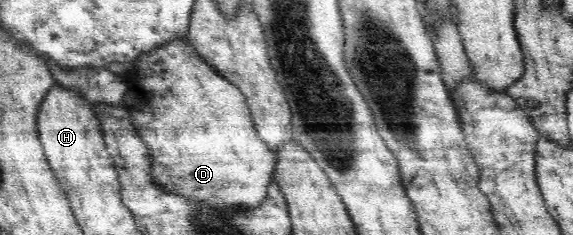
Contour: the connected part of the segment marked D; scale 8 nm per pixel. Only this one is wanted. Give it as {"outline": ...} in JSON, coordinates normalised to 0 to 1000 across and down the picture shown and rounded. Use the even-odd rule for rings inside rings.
{"outline":[[[326,157],[246,234],[232,277],[211,460],[225,481],[241,587],[260,634],[265,774],[295,826],[325,830],[325,847],[342,868],[349,902],[375,885],[377,902],[449,885],[455,851],[462,851],[466,800],[476,774],[483,647],[449,579],[421,379],[351,251]]]}

